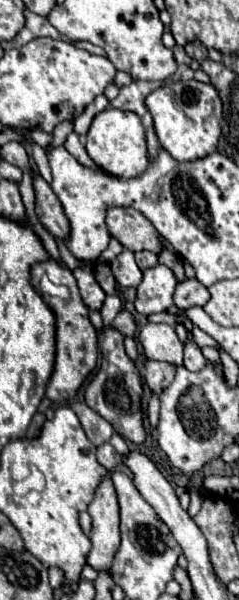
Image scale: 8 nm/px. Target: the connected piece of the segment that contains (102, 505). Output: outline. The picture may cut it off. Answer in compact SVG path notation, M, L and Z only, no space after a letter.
M109 475L97 487L95 499L91 501L87 511L93 521L93 531L91 531L93 547L87 555L87 563L95 571L109 571L111 561L119 551L119 543L121 543L119 505Z

